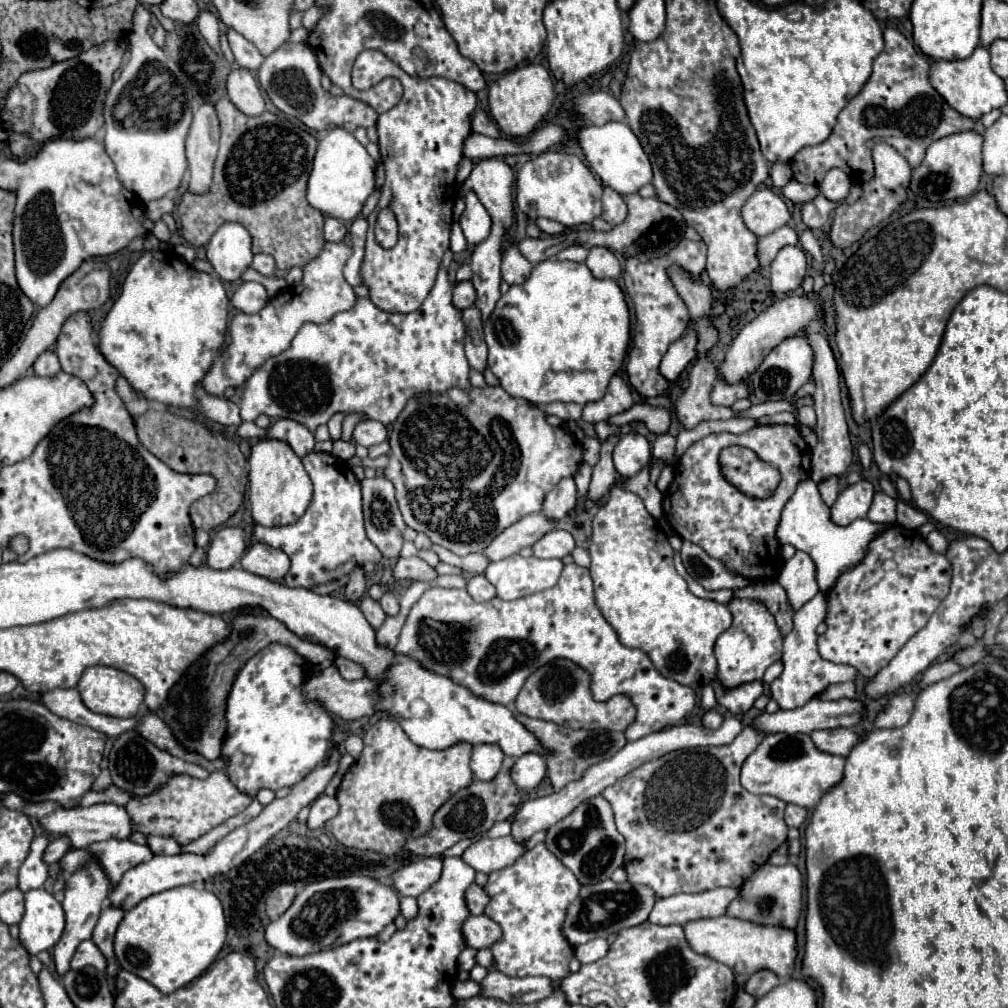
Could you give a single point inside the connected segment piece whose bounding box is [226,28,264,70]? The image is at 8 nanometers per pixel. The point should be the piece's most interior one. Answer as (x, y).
(246, 55)

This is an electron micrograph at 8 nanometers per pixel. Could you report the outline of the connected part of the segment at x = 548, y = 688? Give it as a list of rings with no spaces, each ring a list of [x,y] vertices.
[[[556,660],[528,676],[520,696],[514,700],[514,708],[528,718],[568,724],[568,728],[604,728],[620,732],[628,728],[628,724],[636,720],[636,708],[632,708],[632,700],[628,700],[628,696],[612,696],[612,700],[600,704],[598,700],[592,700],[592,692],[588,688],[590,680],[592,676],[588,676],[588,672],[584,672],[584,668],[578,664],[572,664],[572,660]]]

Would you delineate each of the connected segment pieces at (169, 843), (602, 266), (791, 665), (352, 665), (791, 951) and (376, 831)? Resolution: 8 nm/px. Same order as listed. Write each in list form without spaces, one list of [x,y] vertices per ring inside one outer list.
[[[148,836],[148,846],[154,854],[180,854],[180,846],[172,838],[162,836]]]
[[[590,248],[590,254],[586,258],[586,266],[590,268],[590,272],[596,278],[610,278],[610,280],[618,280],[622,274],[620,262],[616,260],[616,256],[608,250],[608,248]]]
[[[818,592],[810,602],[806,602],[794,614],[794,630],[784,638],[784,652],[782,652],[784,670],[770,684],[770,694],[778,702],[778,706],[782,710],[800,708],[800,704],[806,704],[808,700],[812,700],[814,696],[824,692],[824,688],[828,688],[832,684],[854,680],[856,674],[858,674],[856,668],[846,666],[846,664],[832,664],[832,662],[824,660],[818,654],[818,648],[816,648],[816,638],[818,638],[816,628],[824,620],[824,616],[826,616],[826,594],[824,592]]]
[[[338,656],[338,658],[334,660],[334,666],[338,668],[338,672],[340,672],[340,676],[342,676],[344,680],[360,680],[360,678],[366,676],[366,674],[364,674],[364,668],[362,668],[360,664],[356,664],[356,662],[352,662],[352,660],[346,660],[346,658],[342,658],[342,656]]]
[[[732,916],[704,918],[684,924],[686,940],[698,954],[708,954],[710,958],[730,966],[734,970],[736,982],[746,984],[748,976],[756,970],[768,968],[780,978],[788,978],[796,966],[796,932],[790,928],[760,928],[760,924],[748,924],[748,920],[732,920]]]
[[[380,718],[364,736],[362,756],[342,778],[336,792],[340,810],[326,822],[326,830],[344,846],[374,850],[380,854],[402,854],[408,840],[424,836],[432,828],[432,816],[460,788],[472,784],[468,766],[472,746],[462,742],[446,750],[416,746],[396,720]]]

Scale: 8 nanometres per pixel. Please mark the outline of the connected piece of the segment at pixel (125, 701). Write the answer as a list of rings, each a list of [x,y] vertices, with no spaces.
[[[110,666],[86,668],[76,690],[80,692],[80,698],[84,700],[84,706],[88,710],[98,712],[98,714],[116,716],[116,718],[136,716],[140,712],[142,700],[144,700],[144,686],[134,676],[130,676],[118,668],[110,668]]]

